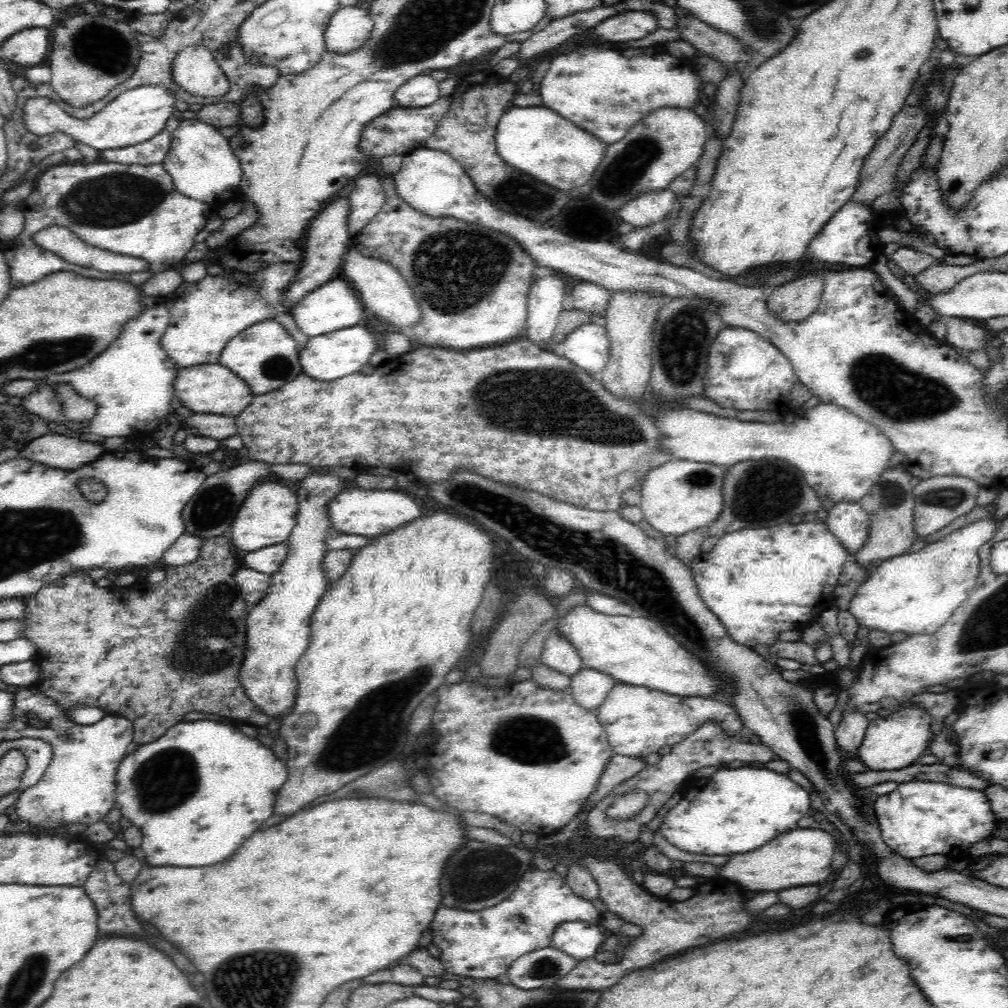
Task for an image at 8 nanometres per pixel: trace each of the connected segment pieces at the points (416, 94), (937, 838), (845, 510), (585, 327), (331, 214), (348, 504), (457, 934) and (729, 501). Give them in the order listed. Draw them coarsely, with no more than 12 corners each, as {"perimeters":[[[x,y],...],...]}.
{"perimeters":[[[424,74],[394,92],[396,106],[424,108],[440,97],[438,80]],[[912,780],[872,805],[909,859],[992,837],[984,791]],[[858,502],[828,510],[827,529],[856,554],[868,540],[868,513]],[[600,321],[564,340],[564,357],[597,377],[610,357]],[[348,196],[330,199],[308,225],[303,260],[284,292],[292,310],[339,274]],[[372,484],[328,504],[332,530],[367,537],[422,514],[410,496]],[[532,867],[502,902],[440,908],[445,972],[492,979],[550,947],[564,921],[602,914]],[[737,462],[702,553],[726,533],[770,528],[820,510],[799,468]]]}

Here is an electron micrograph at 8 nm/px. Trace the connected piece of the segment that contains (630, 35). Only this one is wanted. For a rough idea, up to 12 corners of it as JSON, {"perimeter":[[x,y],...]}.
{"perimeter":[[650,11],[606,18],[588,31],[601,42],[640,40],[658,28]]}

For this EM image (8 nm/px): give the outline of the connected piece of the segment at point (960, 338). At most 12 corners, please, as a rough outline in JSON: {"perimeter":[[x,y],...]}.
{"perimeter":[[951,318],[946,343],[966,352],[985,346],[986,330]]}

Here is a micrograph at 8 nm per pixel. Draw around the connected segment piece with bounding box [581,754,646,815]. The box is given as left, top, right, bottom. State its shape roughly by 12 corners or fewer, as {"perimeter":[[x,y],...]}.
{"perimeter":[[615,754],[581,813],[645,767],[644,759]]}

